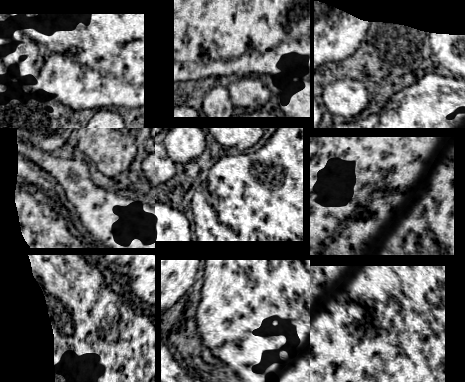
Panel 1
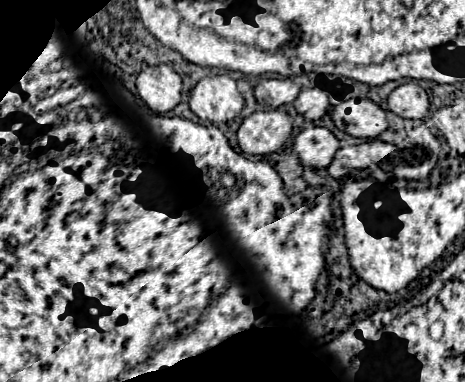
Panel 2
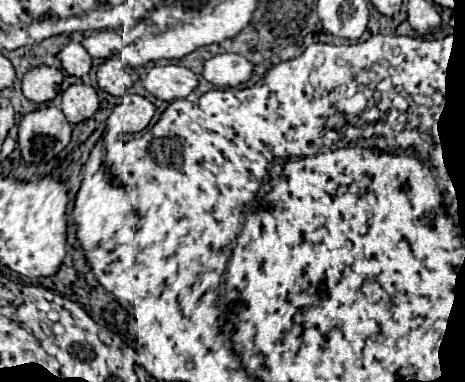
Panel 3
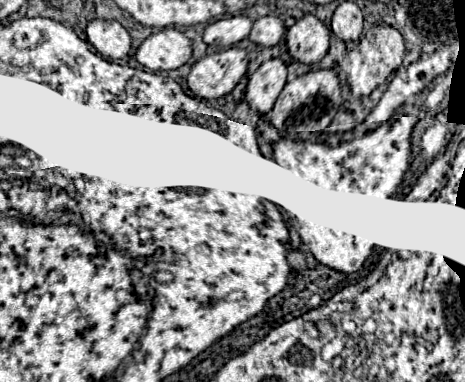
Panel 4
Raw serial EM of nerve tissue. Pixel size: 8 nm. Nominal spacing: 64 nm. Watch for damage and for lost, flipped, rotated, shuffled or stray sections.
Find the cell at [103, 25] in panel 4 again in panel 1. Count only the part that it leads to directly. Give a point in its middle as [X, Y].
[342, 100]

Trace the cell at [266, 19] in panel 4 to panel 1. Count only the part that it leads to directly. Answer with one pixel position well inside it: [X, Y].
[217, 107]

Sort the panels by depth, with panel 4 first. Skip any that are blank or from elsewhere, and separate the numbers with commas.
4, 2, 3, 1

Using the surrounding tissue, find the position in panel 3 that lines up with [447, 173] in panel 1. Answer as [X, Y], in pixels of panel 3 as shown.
[379, 153]

